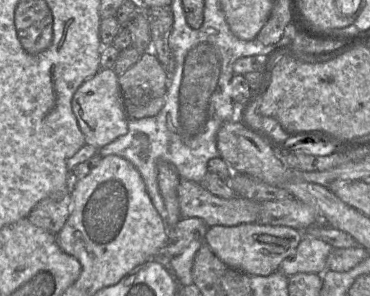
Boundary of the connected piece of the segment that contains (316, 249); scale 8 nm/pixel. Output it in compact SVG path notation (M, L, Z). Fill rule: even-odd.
M304 236L295 252L281 262L278 271L288 277L297 273L323 274L327 270L327 258L333 248L319 238Z

